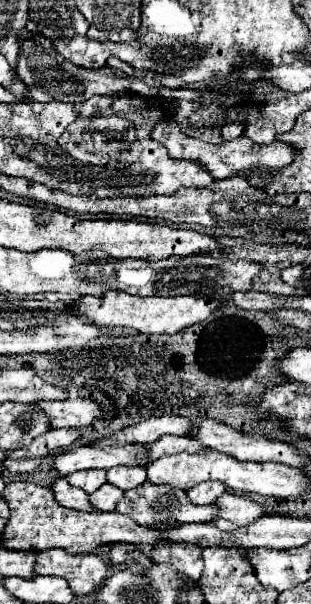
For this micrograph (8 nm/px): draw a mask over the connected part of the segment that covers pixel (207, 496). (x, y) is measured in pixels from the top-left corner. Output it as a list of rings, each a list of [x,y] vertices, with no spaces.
[[[202,482],[194,488],[190,488],[186,494],[190,496],[192,504],[200,506],[200,504],[212,504],[222,492],[226,492],[226,486],[220,482]]]

